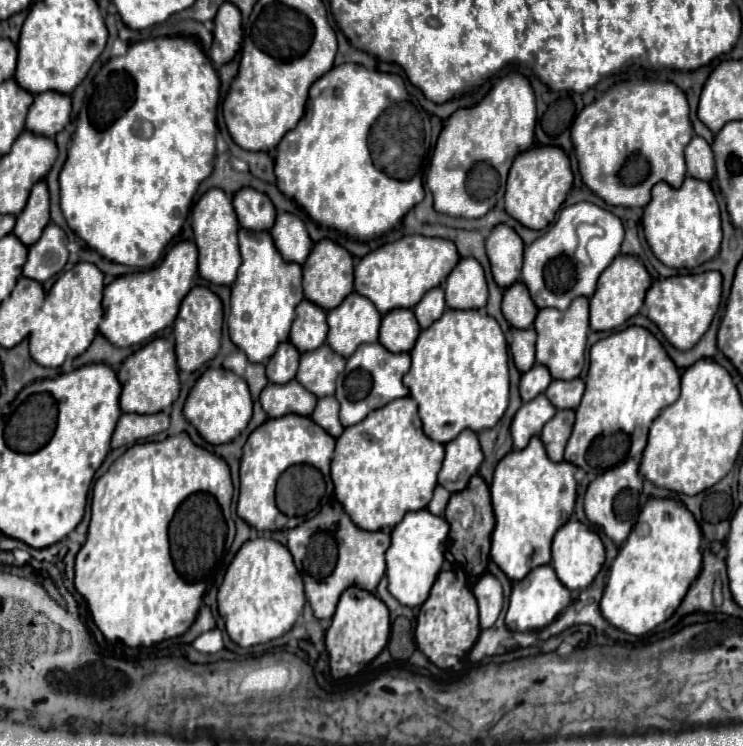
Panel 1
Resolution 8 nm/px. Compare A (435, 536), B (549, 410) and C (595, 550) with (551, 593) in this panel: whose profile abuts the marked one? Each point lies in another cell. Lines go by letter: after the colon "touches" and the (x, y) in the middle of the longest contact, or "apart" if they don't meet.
A: apart
B: apart
C: touches (558, 579)

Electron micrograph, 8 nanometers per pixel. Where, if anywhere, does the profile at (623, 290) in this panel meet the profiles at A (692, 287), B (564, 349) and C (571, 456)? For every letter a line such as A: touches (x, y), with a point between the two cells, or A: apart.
A: touches (646, 292)
B: touches (588, 315)
C: touches (620, 328)

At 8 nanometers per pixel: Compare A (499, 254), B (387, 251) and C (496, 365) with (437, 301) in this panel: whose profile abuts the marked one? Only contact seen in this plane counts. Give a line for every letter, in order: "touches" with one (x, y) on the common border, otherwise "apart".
A: apart
B: touches (426, 293)
C: touches (435, 321)

